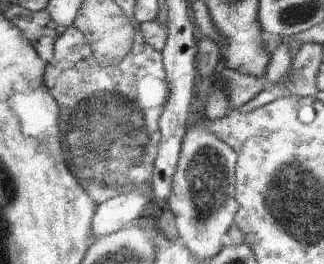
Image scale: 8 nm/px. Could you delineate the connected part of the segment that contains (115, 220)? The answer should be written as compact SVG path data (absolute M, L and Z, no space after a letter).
M150 181L135 186L134 190L126 194L115 195L98 204L91 222L93 239L112 234L124 226L136 222L142 215L144 206L150 202L152 196Z

